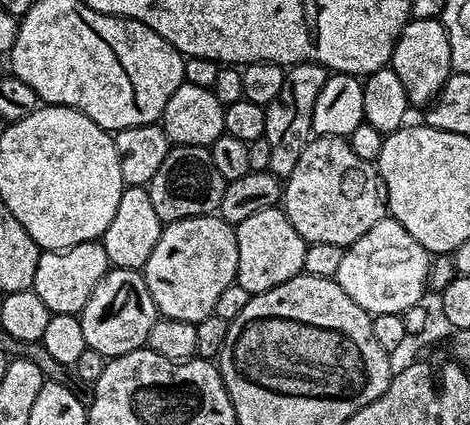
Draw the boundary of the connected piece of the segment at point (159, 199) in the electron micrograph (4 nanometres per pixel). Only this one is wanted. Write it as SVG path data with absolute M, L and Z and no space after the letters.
M174 145L164 157L160 169L156 169L156 177L152 177L148 190L152 197L152 206L156 209L156 217L167 224L197 215L215 214L220 205L220 197L224 197L227 182L224 177L220 177L220 169L216 169L209 147Z

